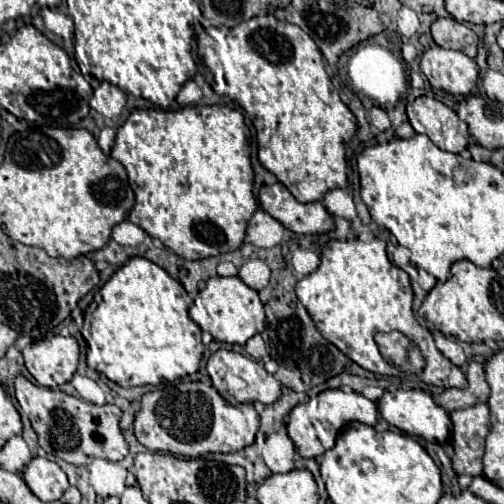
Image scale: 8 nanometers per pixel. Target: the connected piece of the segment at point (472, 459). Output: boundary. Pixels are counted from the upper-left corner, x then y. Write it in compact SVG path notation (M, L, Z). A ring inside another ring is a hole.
M475 404L449 414L453 422L453 468L457 474L483 476L485 438L489 434L489 408Z

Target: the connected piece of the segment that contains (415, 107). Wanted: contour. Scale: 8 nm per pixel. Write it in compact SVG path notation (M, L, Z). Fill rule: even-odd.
M421 96L406 105L406 114L415 132L429 136L441 150L461 154L467 148L465 124L443 102Z

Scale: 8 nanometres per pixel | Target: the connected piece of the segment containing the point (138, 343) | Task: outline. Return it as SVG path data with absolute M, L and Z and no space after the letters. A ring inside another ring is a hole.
M131 258L123 264L101 290L95 294L93 302L85 310L85 324L81 334L88 343L87 364L89 368L105 374L111 382L119 386L143 386L159 384L161 380L177 380L199 370L203 358L201 328L189 318L191 298L179 280L171 278L163 268L153 264L147 258Z

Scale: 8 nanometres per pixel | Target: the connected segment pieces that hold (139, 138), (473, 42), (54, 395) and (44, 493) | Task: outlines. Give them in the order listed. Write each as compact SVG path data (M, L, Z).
M201 104L187 106L187 108L181 108L177 112L155 110L155 108L147 108L147 110L137 108L129 114L125 124L119 126L111 156L125 166L125 170L129 174L129 186L135 192L135 206L129 212L129 220L133 224L141 226L151 238L161 240L169 250L173 250L175 254L179 254L187 260L201 260L201 258L209 258L209 256L219 256L219 254L237 250L241 246L241 242L245 238L247 222L253 216L253 212L257 210L257 202L253 196L253 168L251 168L251 160L249 160L249 128L247 128L241 112L231 110L227 106L201 106Z
M437 18L431 24L431 34L441 48L463 50L470 58L475 58L477 55L477 34L469 26L457 22L455 18Z
M25 376L15 378L15 392L21 410L27 414L33 430L39 436L39 446L47 454L57 456L73 466L89 466L93 458L119 462L129 454L127 440L119 430L119 418L123 416L119 406L111 404L95 406L81 398L69 396L61 390L37 386L29 382Z
M33 458L23 470L23 480L27 482L29 490L43 502L59 500L61 494L69 488L65 472L47 458Z

